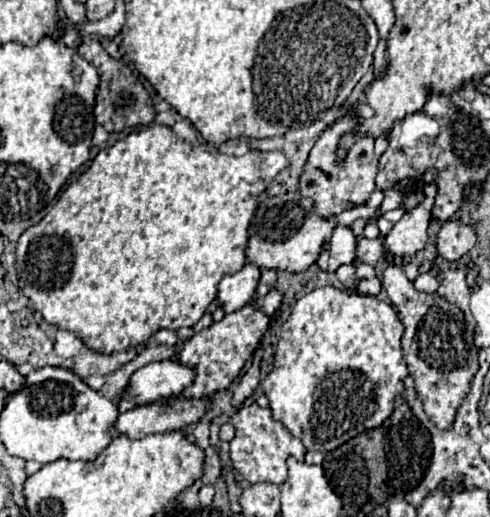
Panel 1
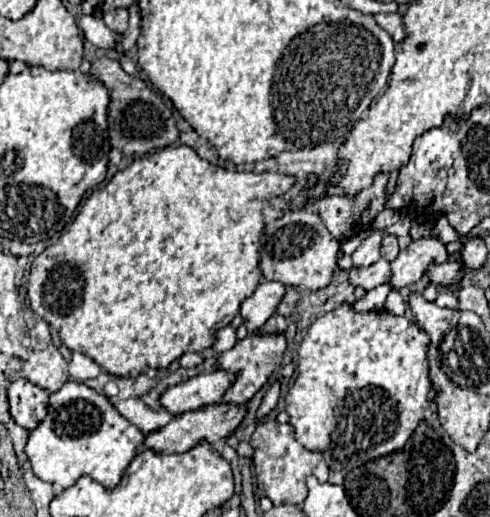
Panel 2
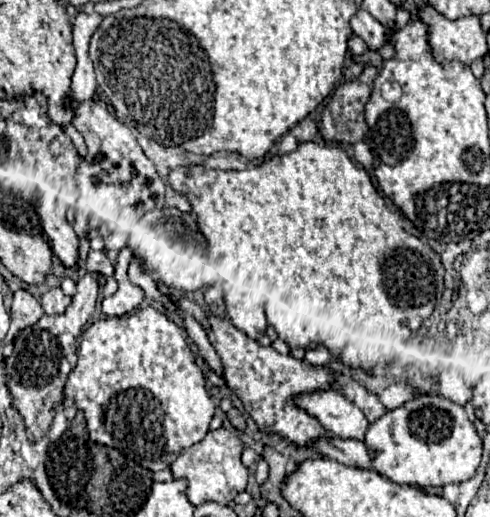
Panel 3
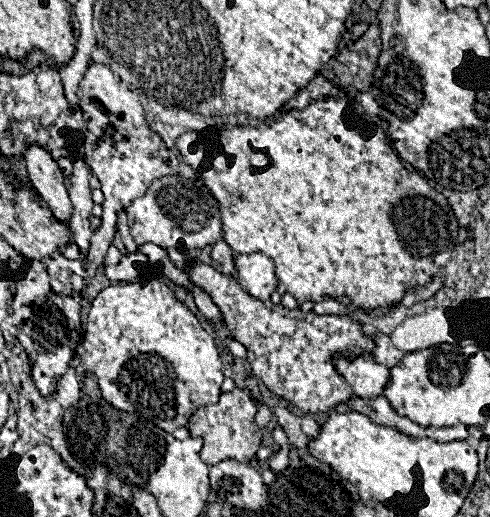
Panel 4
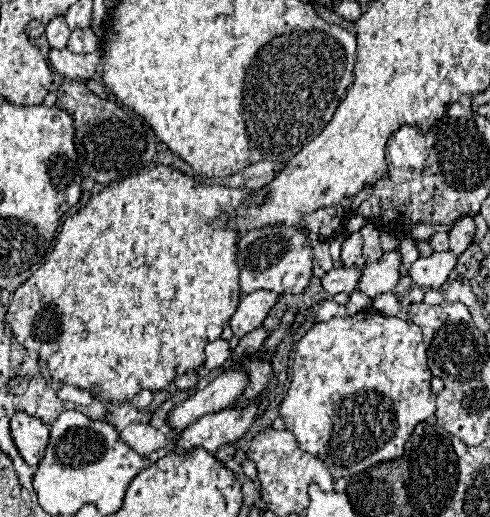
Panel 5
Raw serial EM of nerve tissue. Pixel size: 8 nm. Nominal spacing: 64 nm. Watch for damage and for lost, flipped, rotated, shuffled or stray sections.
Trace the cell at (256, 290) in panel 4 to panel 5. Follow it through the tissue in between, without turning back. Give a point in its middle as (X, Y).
(253, 309)

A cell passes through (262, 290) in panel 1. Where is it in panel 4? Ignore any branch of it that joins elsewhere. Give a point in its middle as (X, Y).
(221, 255)

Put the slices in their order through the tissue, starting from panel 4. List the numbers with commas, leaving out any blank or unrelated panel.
4, 3, 1, 2, 5

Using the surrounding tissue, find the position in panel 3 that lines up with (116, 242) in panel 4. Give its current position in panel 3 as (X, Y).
(114, 276)

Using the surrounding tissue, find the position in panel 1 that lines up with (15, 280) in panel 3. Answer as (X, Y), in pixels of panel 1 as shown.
(463, 261)

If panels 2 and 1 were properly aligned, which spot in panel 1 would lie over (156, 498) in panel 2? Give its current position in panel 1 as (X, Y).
(134, 477)

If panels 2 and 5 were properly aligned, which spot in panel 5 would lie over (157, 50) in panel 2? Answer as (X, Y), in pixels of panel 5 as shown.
(122, 73)

